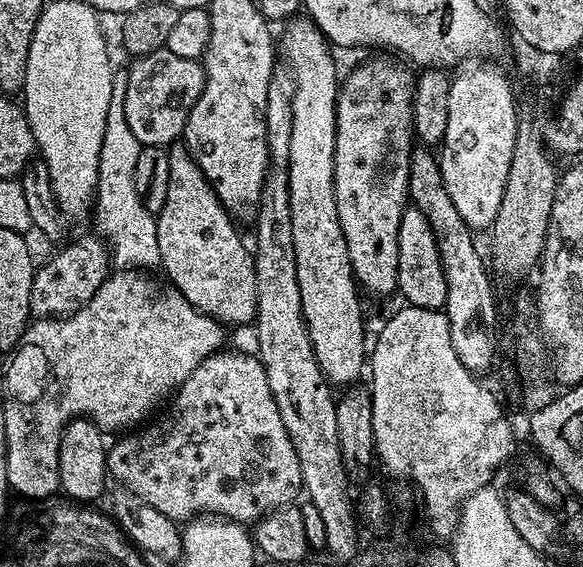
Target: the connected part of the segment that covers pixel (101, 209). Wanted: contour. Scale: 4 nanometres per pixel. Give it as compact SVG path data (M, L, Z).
M115 71L112 98L108 100L108 118L104 118L104 142L100 145L98 185L92 205L97 235L112 249L112 264L118 270L154 270L160 265L160 245L156 243L155 213L140 202L136 194L136 161L143 144L128 126L124 114L124 94L128 94L128 71Z

